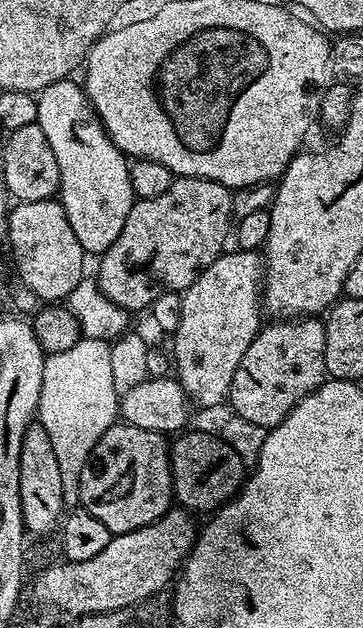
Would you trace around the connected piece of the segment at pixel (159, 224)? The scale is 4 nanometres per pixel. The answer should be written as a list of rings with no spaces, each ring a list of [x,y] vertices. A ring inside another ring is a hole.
[[[189,175],[173,178],[166,193],[133,202],[118,241],[99,256],[101,293],[129,313],[151,308],[160,294],[183,293],[224,254],[233,227],[230,188]]]

